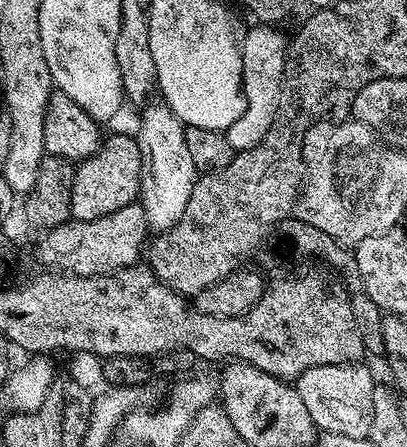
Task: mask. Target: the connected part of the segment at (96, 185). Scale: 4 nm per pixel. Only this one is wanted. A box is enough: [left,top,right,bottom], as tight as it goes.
[71,135,143,220]

